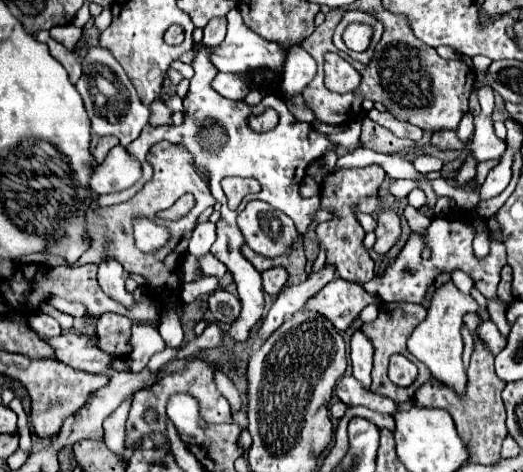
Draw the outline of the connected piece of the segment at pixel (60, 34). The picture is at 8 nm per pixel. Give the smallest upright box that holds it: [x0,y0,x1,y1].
[50,23,82,49]

